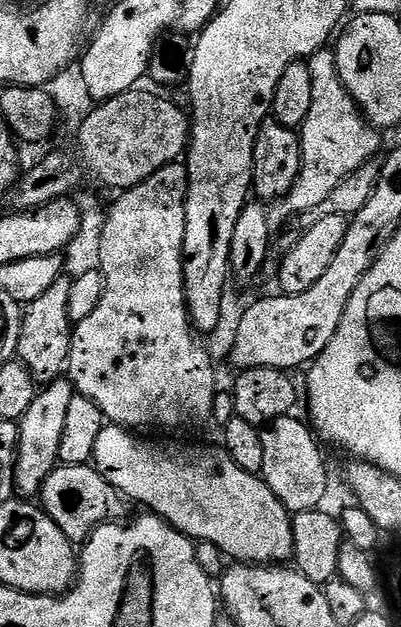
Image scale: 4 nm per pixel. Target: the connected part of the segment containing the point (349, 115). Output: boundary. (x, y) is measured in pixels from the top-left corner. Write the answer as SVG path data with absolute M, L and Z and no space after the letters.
M329 48L321 49L310 56L307 63L311 70L311 107L299 129L300 172L284 199L276 201L267 210L267 224L273 234L299 213L312 212L315 206L321 205L341 181L374 159L381 148L382 133L361 116L360 109L338 76L336 53Z

